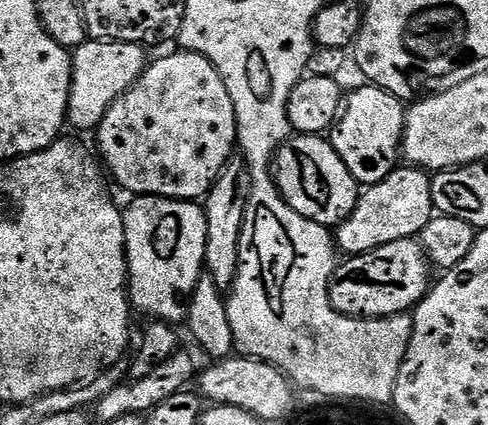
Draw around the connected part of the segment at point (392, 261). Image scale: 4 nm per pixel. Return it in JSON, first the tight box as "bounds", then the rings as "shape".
{"bounds":[329,239,432,319],"shape":[[[414,239],[384,243],[384,247],[350,255],[345,260],[330,276],[329,290],[332,307],[349,317],[373,319],[410,313],[432,285],[432,266],[421,244]]]}

